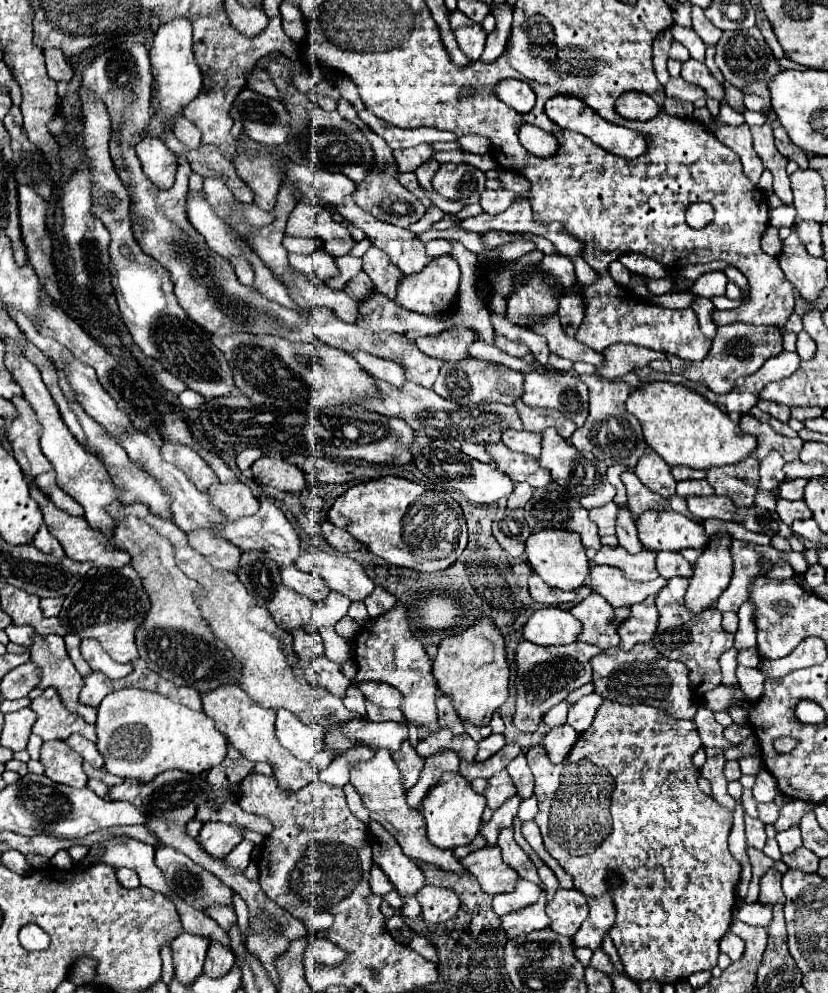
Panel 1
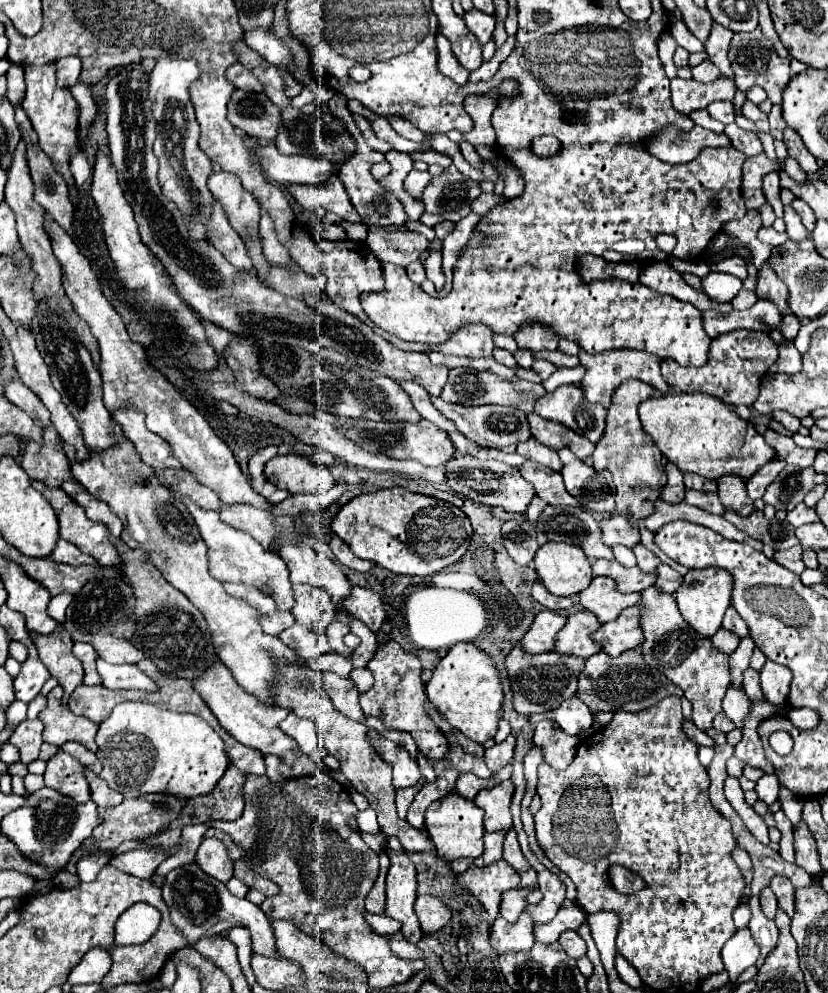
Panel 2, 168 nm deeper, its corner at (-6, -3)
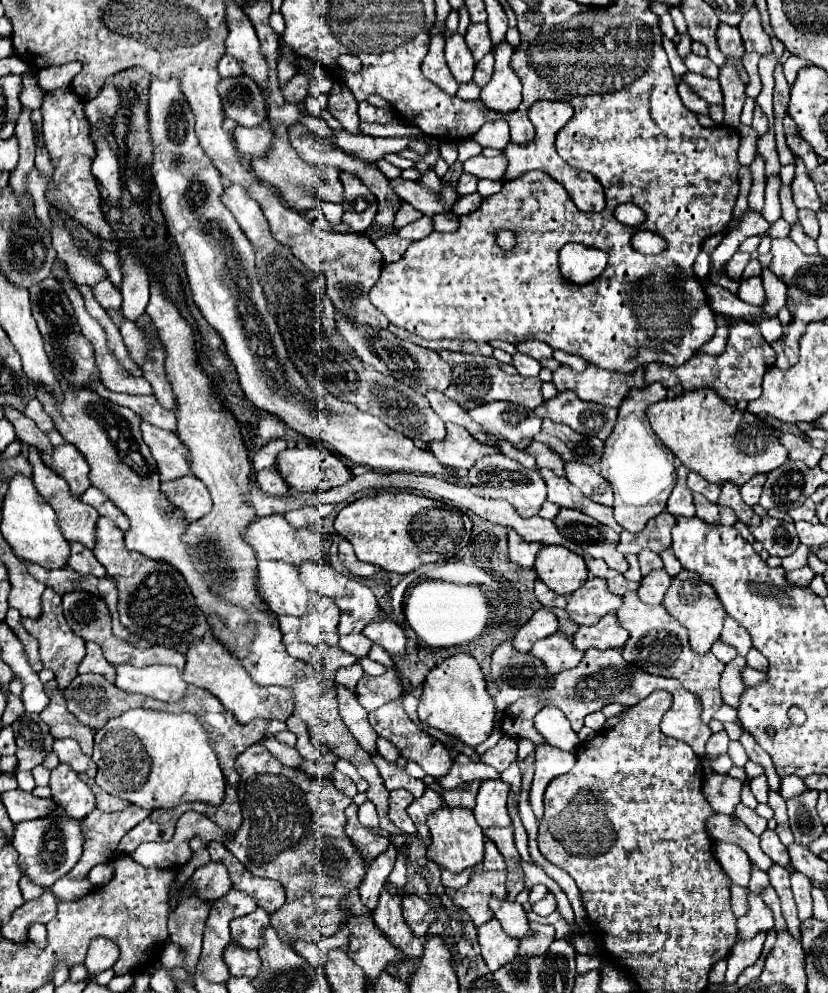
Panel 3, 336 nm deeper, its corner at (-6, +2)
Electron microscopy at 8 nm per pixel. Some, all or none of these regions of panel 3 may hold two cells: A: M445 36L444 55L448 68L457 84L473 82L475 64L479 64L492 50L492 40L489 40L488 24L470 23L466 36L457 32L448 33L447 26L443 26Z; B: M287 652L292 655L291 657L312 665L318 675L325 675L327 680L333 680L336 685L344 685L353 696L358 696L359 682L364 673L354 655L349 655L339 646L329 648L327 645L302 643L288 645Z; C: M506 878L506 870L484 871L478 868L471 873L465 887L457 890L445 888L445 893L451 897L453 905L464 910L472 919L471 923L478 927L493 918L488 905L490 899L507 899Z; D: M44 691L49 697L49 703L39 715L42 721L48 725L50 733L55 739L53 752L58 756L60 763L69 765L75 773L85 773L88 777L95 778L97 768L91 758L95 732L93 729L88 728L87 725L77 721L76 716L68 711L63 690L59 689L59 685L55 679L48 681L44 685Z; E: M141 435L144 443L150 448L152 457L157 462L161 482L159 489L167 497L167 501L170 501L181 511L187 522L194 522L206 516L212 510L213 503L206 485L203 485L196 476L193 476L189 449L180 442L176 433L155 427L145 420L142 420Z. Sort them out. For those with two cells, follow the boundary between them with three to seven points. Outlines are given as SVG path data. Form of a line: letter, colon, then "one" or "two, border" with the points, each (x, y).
A: two, border (465, 36), (464, 44), (475, 63)
B: two, border (356, 662), (346, 667), (341, 667), (335, 673), (334, 680)
C: one
D: two, border (55, 740), (66, 737), (72, 738), (79, 745), (80, 749), (90, 756)
E: two, border (192, 476), (187, 475), (161, 482)

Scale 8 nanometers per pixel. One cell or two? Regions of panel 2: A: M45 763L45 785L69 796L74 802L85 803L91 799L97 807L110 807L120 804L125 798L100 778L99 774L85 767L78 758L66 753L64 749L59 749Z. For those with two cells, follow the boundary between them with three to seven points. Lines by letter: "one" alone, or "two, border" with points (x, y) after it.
A: two, border (85, 767), (83, 774), (87, 781), (91, 798)

